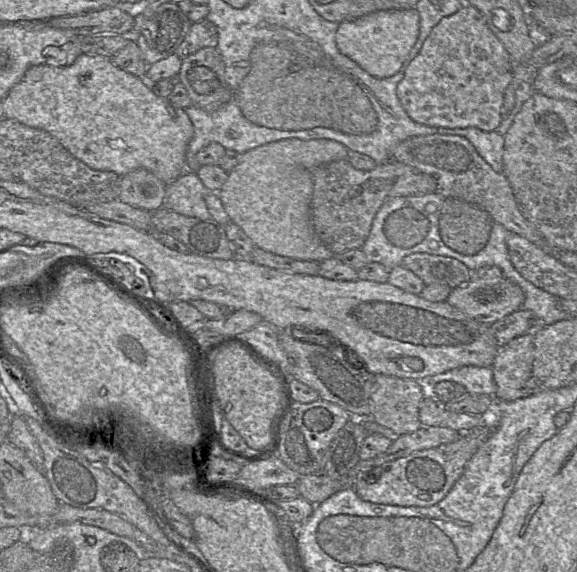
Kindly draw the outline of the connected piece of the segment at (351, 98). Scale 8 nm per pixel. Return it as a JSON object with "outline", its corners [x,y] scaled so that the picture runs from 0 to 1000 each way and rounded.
{"outline":[[[497,68],[454,73],[437,86],[433,105],[433,124],[406,156],[397,178],[364,196],[334,184],[319,191],[336,222],[336,236],[322,262],[321,299],[340,301],[348,290],[340,280],[341,267],[367,248],[383,252],[390,260],[402,260],[421,269],[444,257],[490,243],[568,243],[594,252],[608,264],[638,271],[655,288],[679,280],[679,264],[693,248],[718,238],[763,233],[808,241],[856,299],[872,301],[873,236],[858,227],[837,229],[825,222],[752,222],[733,229],[702,231],[693,220],[692,206],[685,205],[685,199],[674,203],[669,194],[660,194],[659,184],[648,178],[648,164],[641,161],[640,171],[629,164],[619,140],[579,115],[549,75]]]}

